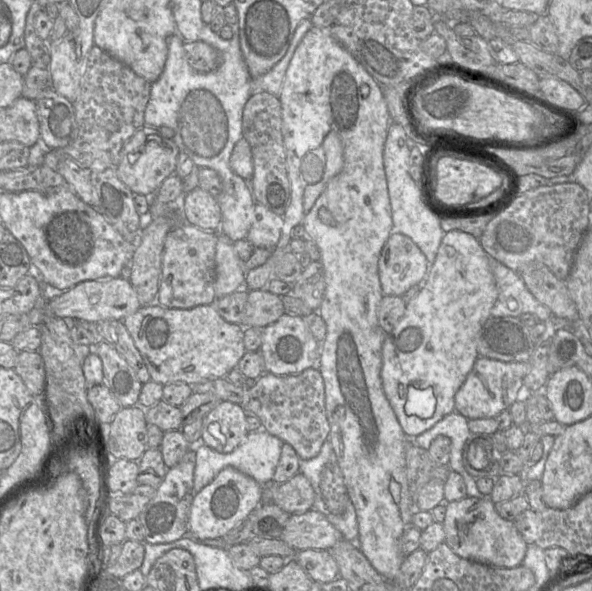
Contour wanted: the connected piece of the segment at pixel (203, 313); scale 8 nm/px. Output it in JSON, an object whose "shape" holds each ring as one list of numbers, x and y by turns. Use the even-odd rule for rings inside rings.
{"shape":[[157,302,144,304,123,322,148,369,151,380,162,385,185,382,196,385,227,378,244,356,244,327,225,321,214,304,190,309,167,308]]}

